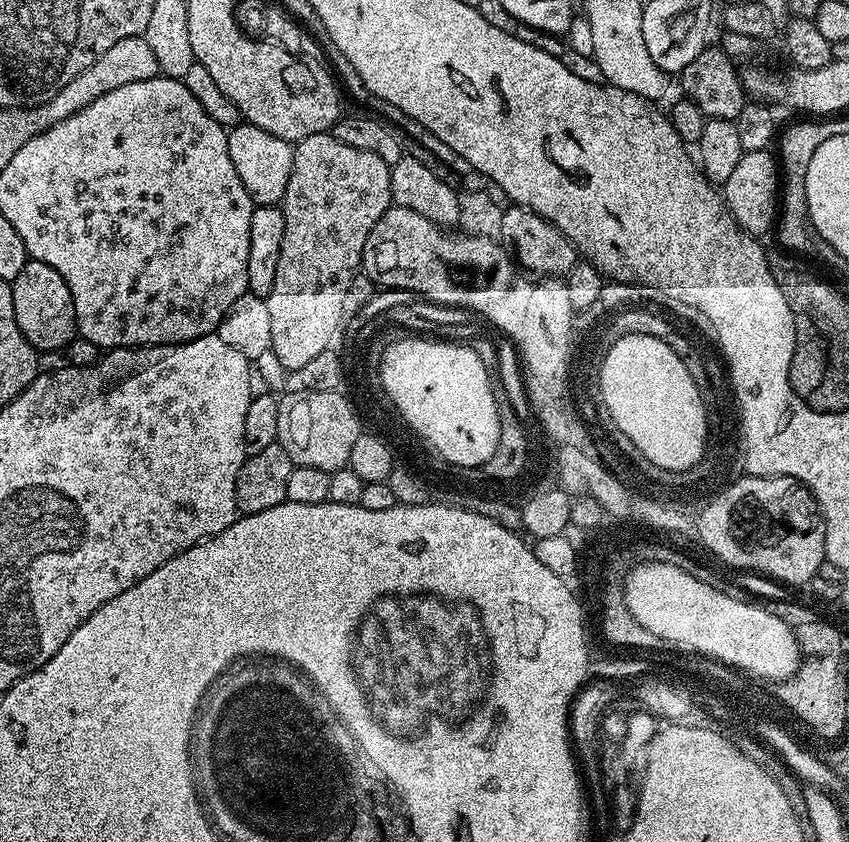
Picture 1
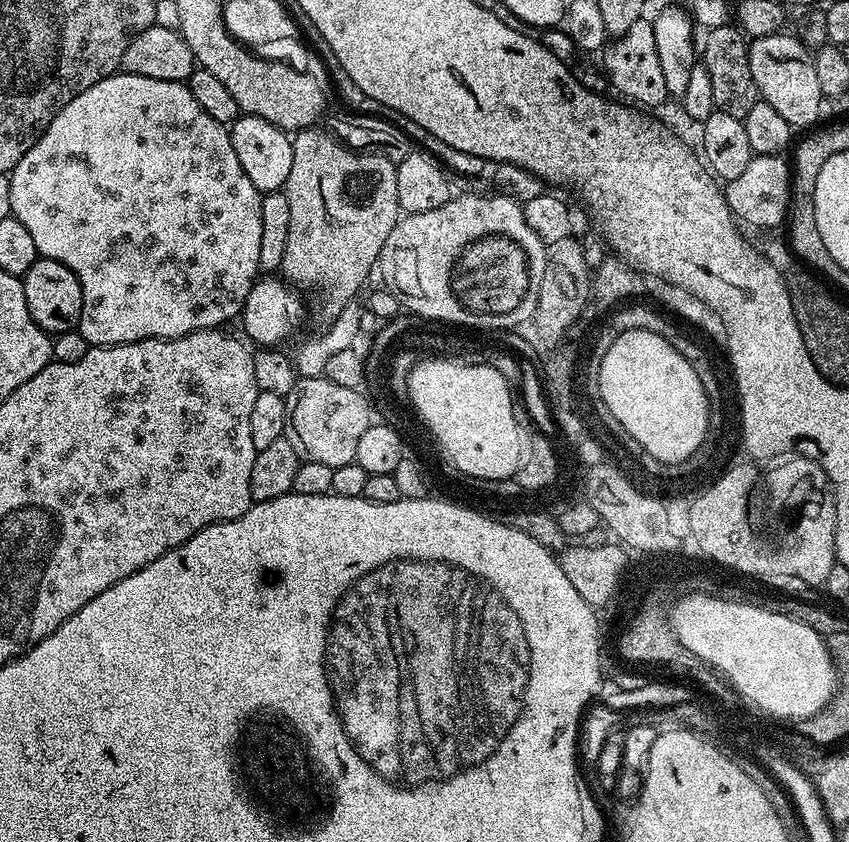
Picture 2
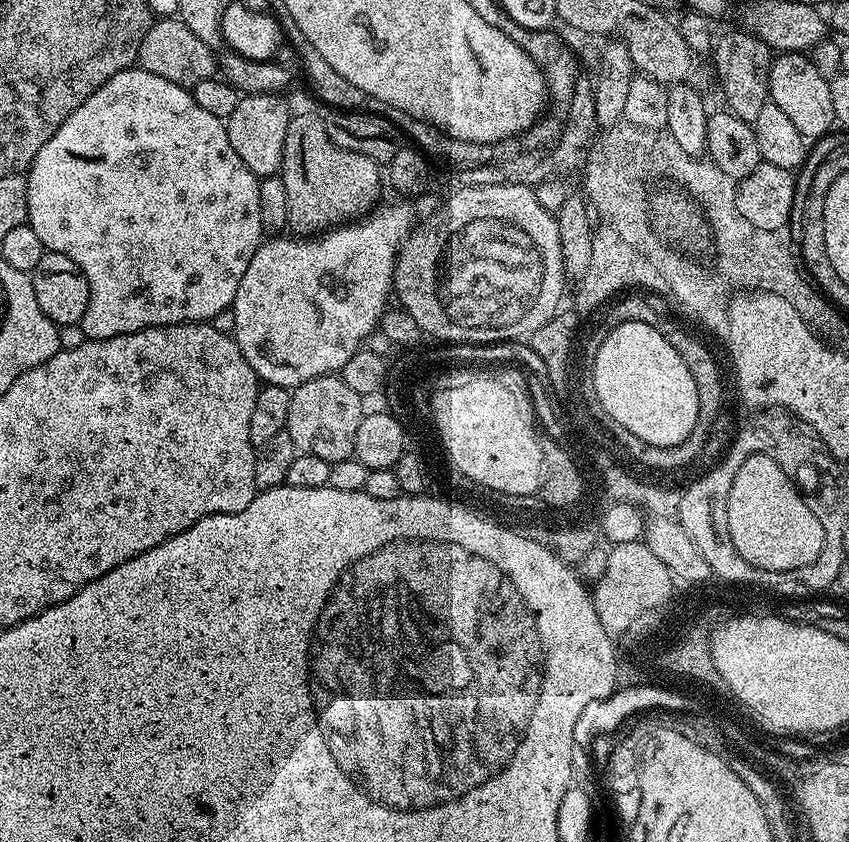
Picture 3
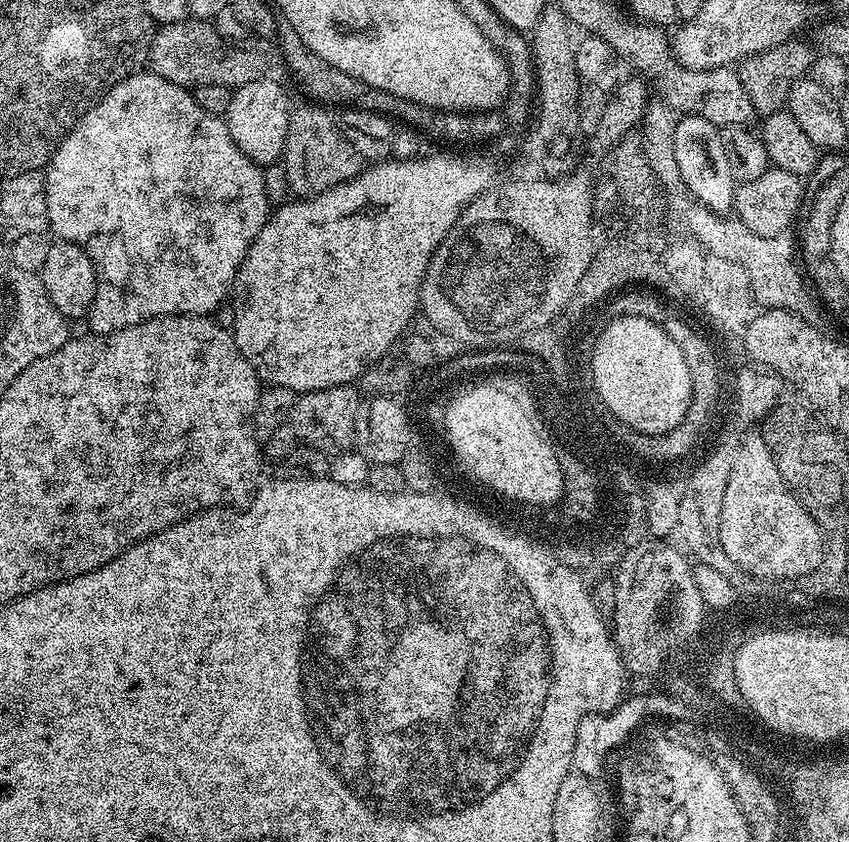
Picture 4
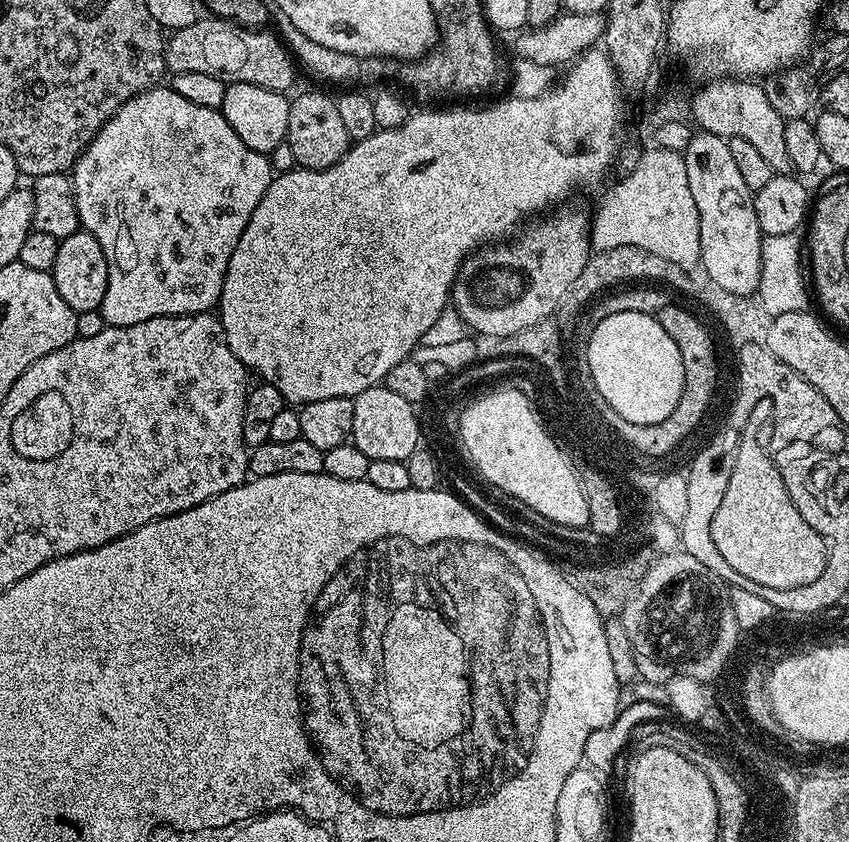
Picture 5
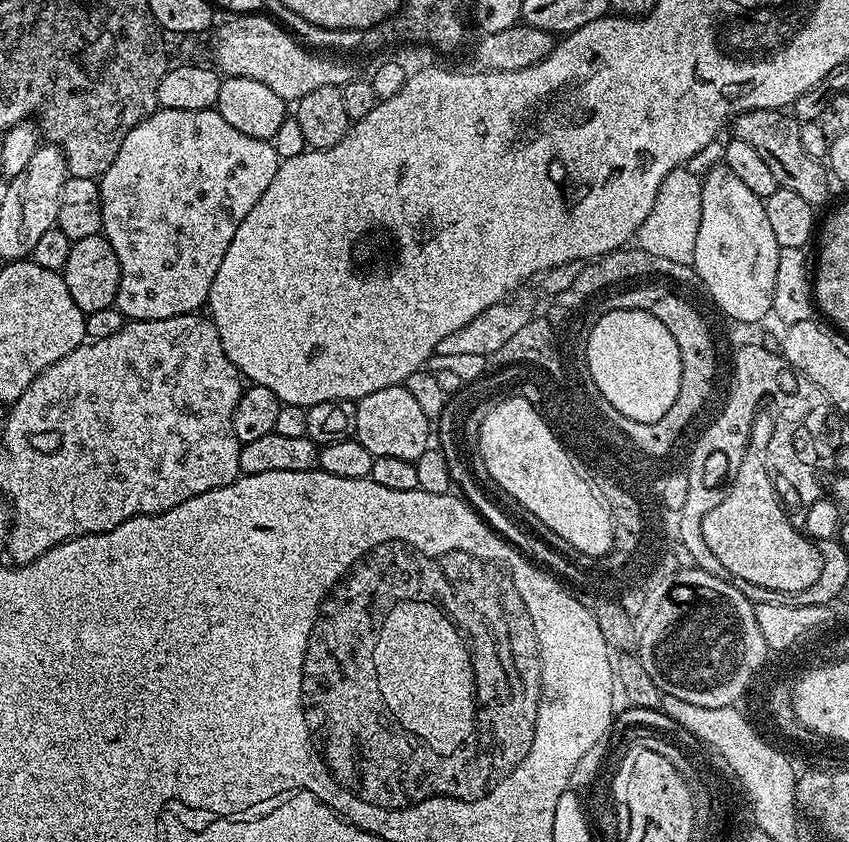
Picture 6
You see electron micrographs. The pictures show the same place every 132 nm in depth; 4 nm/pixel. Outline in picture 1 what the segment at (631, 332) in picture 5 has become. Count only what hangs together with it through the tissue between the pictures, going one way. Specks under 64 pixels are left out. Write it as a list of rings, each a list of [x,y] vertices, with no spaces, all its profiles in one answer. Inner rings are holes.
[[[646,334],[618,338],[601,364],[600,387],[602,396],[608,399],[610,414],[616,415],[618,430],[655,466],[686,471],[703,459],[708,443],[704,402],[682,359],[664,340]]]

